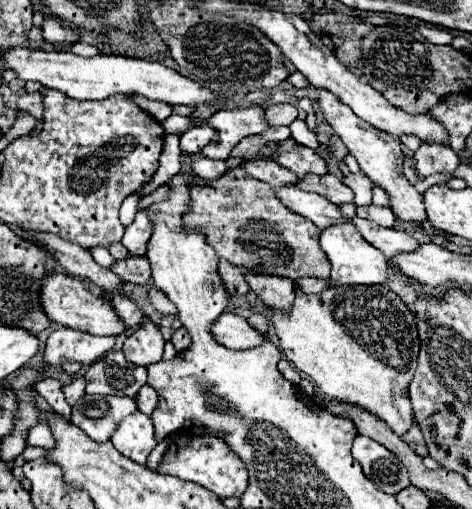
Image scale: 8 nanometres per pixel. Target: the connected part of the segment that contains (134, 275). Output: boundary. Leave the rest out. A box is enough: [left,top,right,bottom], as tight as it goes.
[112,256,152,284]

